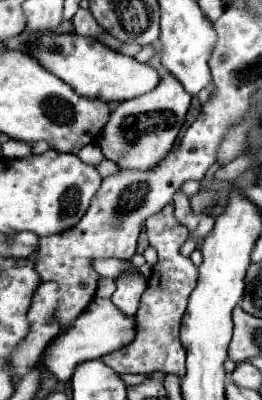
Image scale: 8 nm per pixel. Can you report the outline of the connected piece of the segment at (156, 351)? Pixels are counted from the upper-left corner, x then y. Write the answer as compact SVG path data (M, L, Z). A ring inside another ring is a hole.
M166 205L162 211L150 215L144 223L148 241L158 251L158 263L152 269L152 275L148 279L148 289L144 291L136 313L138 319L136 341L132 341L130 345L126 345L126 349L120 349L118 353L108 353L106 357L102 357L102 361L116 373L150 375L152 371L160 371L160 373L176 373L182 377L186 371L186 351L180 343L178 333L189 296L196 287L198 269L192 265L188 257L180 255L180 247L188 235L186 229L182 229L182 225L174 221L172 209L174 209L172 205Z

